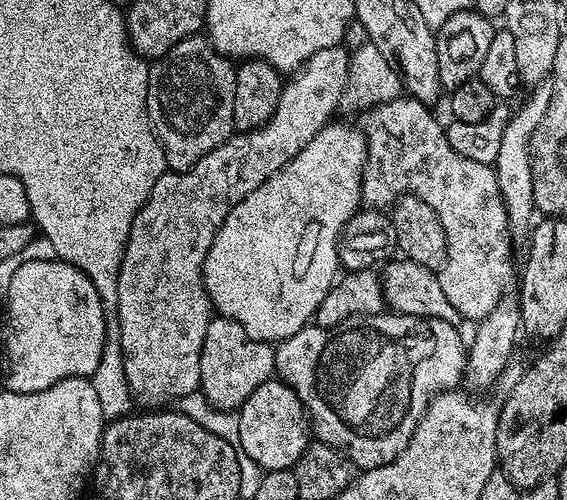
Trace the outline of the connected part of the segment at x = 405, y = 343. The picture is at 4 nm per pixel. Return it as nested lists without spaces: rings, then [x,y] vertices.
[[[363,314],[337,326],[309,324],[275,347],[279,377],[302,400],[319,441],[340,450],[361,471],[390,464],[408,447],[414,428],[437,394],[461,385],[465,377],[466,342],[446,320],[409,314]]]

